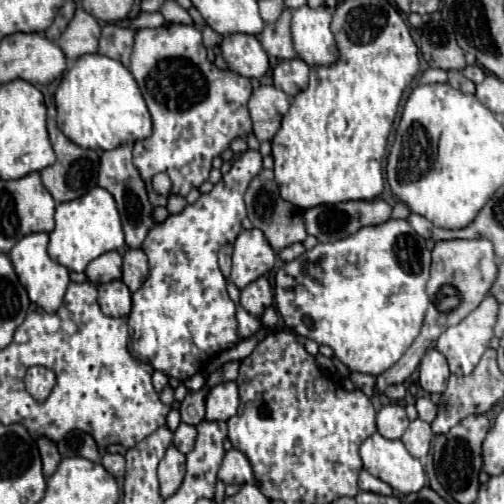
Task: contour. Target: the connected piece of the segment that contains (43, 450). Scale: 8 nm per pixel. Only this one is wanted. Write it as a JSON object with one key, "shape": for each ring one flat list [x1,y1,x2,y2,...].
{"shape":[[39,439,37,445,39,445,41,461,43,461,43,475,45,475,45,479,47,479,47,477,53,475,53,471,57,469,57,465,59,465,59,461,61,461,61,455,59,455,55,443,49,441,49,439]]}

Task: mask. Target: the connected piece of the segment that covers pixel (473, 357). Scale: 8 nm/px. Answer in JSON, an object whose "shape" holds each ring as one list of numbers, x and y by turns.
{"shape":[[487,295,481,301,481,305,473,313,469,313,461,323,457,323,457,325,453,325,453,327,449,327,441,333,435,349,445,355,453,375,469,375,473,371,473,367,479,363,481,355,485,353,485,349,491,343,493,327,495,327,495,321,497,321,497,309,499,309,499,303,491,295]]}

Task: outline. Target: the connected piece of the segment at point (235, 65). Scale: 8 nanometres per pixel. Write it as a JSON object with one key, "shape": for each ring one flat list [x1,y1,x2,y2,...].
{"shape":[[231,33,223,37,221,55,229,69,243,77,263,77,269,69,269,59,255,35]]}

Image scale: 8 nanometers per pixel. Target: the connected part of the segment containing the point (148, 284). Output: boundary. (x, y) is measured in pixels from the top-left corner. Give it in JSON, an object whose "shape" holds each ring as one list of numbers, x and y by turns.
{"shape":[[247,149,235,159,229,173,223,175,223,179,213,187,211,193,203,193,195,203,187,205,181,213,169,215,165,221,157,223,143,241,141,249,149,259,149,277,143,283,143,287,133,293,133,307,129,315,129,327,131,327,129,347,135,359,149,363,155,371,161,371,167,377,175,377,179,381,193,377,209,357,241,343,241,337,237,333,237,319,235,319,237,305,227,295,225,277,217,265,217,251,223,243,233,243,235,237,241,233,243,229,241,221,247,215,243,193,249,181,261,169,263,169,261,153]]}

